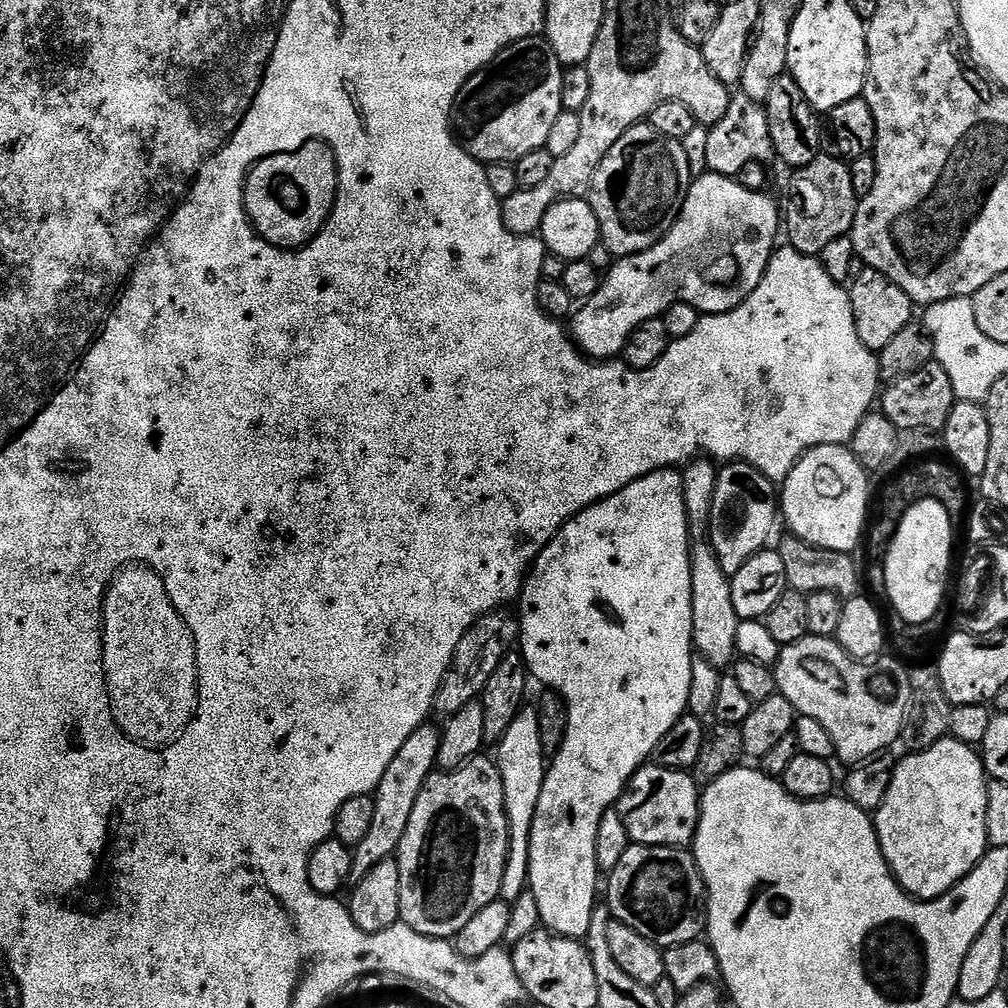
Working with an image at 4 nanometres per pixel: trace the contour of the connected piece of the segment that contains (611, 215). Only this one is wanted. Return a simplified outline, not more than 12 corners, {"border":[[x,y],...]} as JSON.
{"border":[[647,122],[602,158],[586,197],[613,257],[674,226],[694,171]]}

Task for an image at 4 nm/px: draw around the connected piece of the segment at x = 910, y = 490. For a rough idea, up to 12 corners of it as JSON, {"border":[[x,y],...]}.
{"border":[[924,458],[897,471],[880,496],[866,548],[887,552],[906,510],[946,506],[953,522],[970,504],[951,463]]}

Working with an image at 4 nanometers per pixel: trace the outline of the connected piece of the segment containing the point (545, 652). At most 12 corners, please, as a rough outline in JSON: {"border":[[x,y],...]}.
{"border":[[683,475],[566,521],[518,597],[568,729],[528,888],[587,937],[602,814],[688,712]]}

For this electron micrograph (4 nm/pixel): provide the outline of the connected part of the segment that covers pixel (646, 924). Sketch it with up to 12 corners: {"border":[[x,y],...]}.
{"border":[[629,843],[606,907],[661,950],[701,939],[688,848]]}

